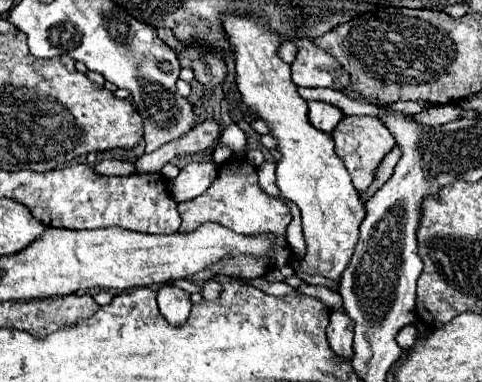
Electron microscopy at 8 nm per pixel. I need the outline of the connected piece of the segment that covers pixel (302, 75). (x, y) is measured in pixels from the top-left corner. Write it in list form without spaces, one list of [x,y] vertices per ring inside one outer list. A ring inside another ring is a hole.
[[[295,40],[299,46],[297,60],[291,64],[291,78],[297,86],[343,90],[349,84],[349,74],[339,68],[331,54],[319,50],[311,40]]]

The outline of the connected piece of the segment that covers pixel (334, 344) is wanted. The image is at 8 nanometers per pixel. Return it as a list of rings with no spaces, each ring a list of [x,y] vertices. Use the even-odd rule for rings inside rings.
[[[339,308],[331,312],[331,322],[327,326],[327,338],[329,338],[333,352],[337,352],[343,358],[353,356],[353,348],[351,348],[353,346],[353,322],[345,314],[345,310]]]

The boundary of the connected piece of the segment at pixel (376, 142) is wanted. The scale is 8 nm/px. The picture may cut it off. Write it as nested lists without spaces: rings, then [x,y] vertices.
[[[345,116],[337,128],[331,132],[333,140],[335,140],[335,152],[337,156],[343,160],[345,168],[351,174],[353,186],[359,194],[367,192],[367,188],[371,186],[371,182],[375,180],[375,172],[381,164],[381,160],[393,150],[395,146],[395,138],[389,132],[389,128],[379,122],[379,118],[371,118],[371,116]]]

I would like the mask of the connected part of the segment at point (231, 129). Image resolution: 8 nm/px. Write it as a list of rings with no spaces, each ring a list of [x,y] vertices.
[[[233,122],[223,130],[223,134],[219,138],[219,144],[227,144],[227,146],[233,148],[233,152],[241,152],[245,148],[245,144],[247,144],[247,138],[245,138],[243,130],[239,128],[239,124]]]

